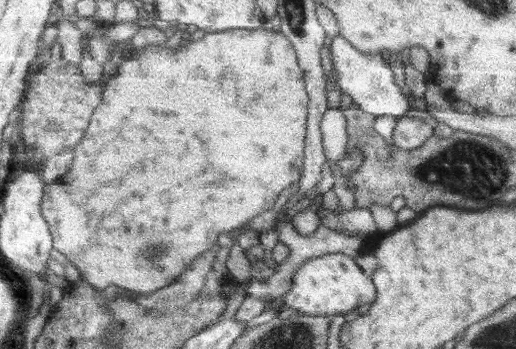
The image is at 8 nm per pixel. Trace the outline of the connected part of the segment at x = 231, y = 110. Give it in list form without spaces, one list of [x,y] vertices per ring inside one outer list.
[[[264,26],[253,30],[205,31],[201,39],[183,42],[173,50],[166,45],[159,48],[151,45],[137,56],[123,60],[116,75],[103,82],[105,104],[97,108],[99,122],[95,118],[91,120],[85,140],[75,148],[72,169],[54,183],[46,184],[43,209],[54,238],[54,248],[72,262],[80,271],[81,278],[99,290],[115,285],[139,294],[156,292],[172,285],[201,255],[214,248],[219,242],[219,234],[228,232],[233,235],[237,228],[242,228],[242,224],[256,219],[263,221],[270,216],[270,209],[275,206],[279,194],[300,181],[310,105],[304,74],[296,48],[289,37]]]

